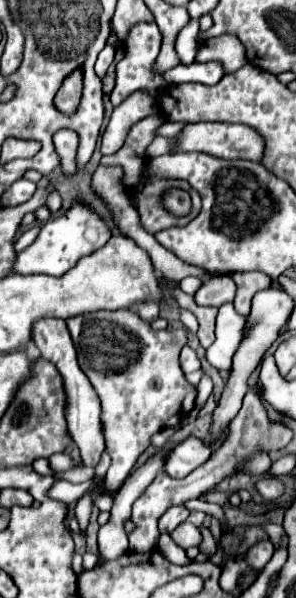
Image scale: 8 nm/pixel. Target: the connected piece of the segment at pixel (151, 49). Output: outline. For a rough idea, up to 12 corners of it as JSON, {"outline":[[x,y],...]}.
{"outline":[[157,23],[131,27],[111,93],[119,107],[135,91],[157,99],[167,81],[155,71]]}

